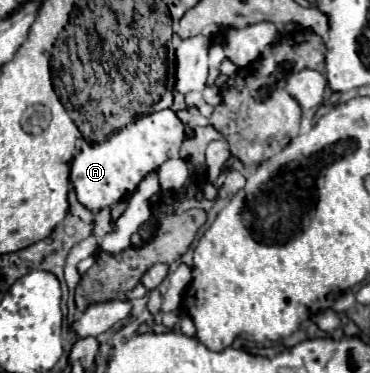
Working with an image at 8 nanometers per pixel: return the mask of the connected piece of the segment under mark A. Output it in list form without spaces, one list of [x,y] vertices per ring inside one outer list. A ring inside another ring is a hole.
[[[164,109],[144,115],[116,131],[106,141],[82,149],[70,163],[70,185],[78,203],[94,213],[128,199],[142,177],[146,177],[150,171],[156,171],[166,159],[178,157],[184,139],[186,133],[182,121],[172,109]]]

